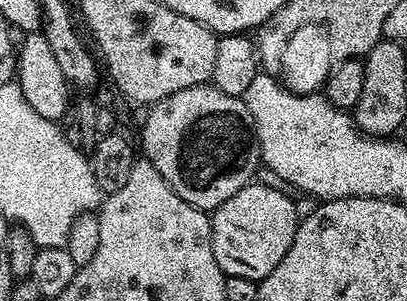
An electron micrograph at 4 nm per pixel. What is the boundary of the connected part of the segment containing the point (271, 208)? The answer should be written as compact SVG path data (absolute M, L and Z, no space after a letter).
M252 181L233 193L229 201L215 208L211 215L211 244L213 257L217 257L217 265L224 276L262 281L277 269L277 265L281 265L281 257L285 257L285 253L289 253L289 245L293 245L295 228L301 218L300 212L295 212L294 201L287 194L286 190L278 191Z

